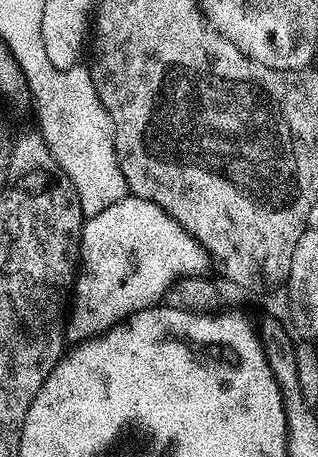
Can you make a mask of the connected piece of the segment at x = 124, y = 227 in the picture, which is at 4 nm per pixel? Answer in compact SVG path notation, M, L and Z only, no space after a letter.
M126 194L121 200L115 202L114 205L109 206L103 210L102 213L95 214L88 217L85 223L81 225L81 242L79 245L79 267L75 272L75 283L71 289L71 304L73 300L73 312L68 313L67 323L65 326L65 338L70 345L78 346L85 343L87 340L92 340L94 336L102 336L103 333L108 332L110 328L126 320L128 316L134 316L137 312L143 311L145 308L152 308L164 297L165 291L170 285L181 279L182 276L200 276L206 270L205 267L210 267L211 261L209 253L205 248L189 232L185 232L181 226L169 217L162 208L158 207L153 202L147 202L143 198Z

